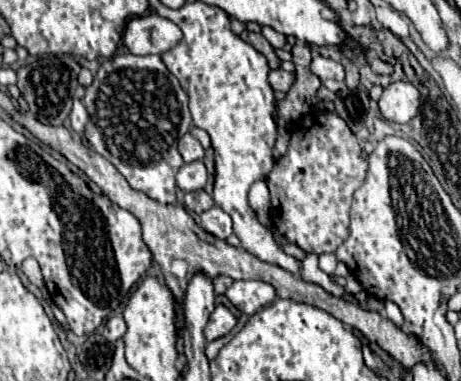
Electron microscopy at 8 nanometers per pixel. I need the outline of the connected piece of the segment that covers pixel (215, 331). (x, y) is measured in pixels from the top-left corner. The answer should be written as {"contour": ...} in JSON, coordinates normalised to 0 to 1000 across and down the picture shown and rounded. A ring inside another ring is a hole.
{"contour":[[[471,803],[445,856],[445,892],[462,898],[466,887],[484,887],[510,856],[514,856],[514,835],[488,803]]]}

